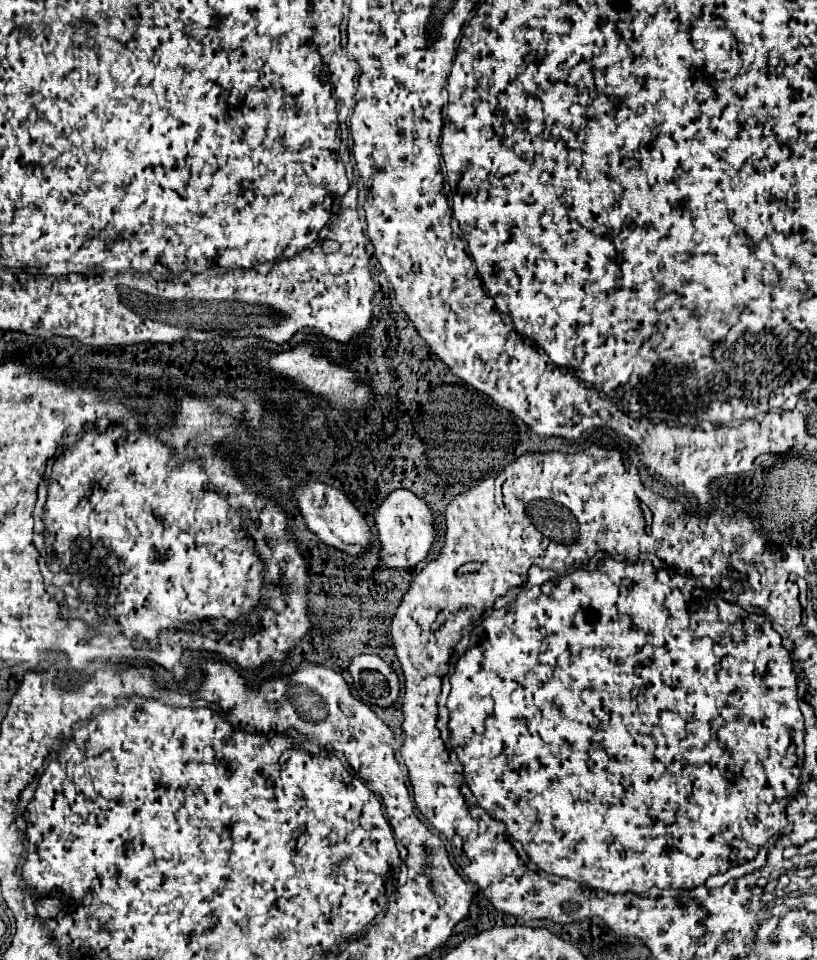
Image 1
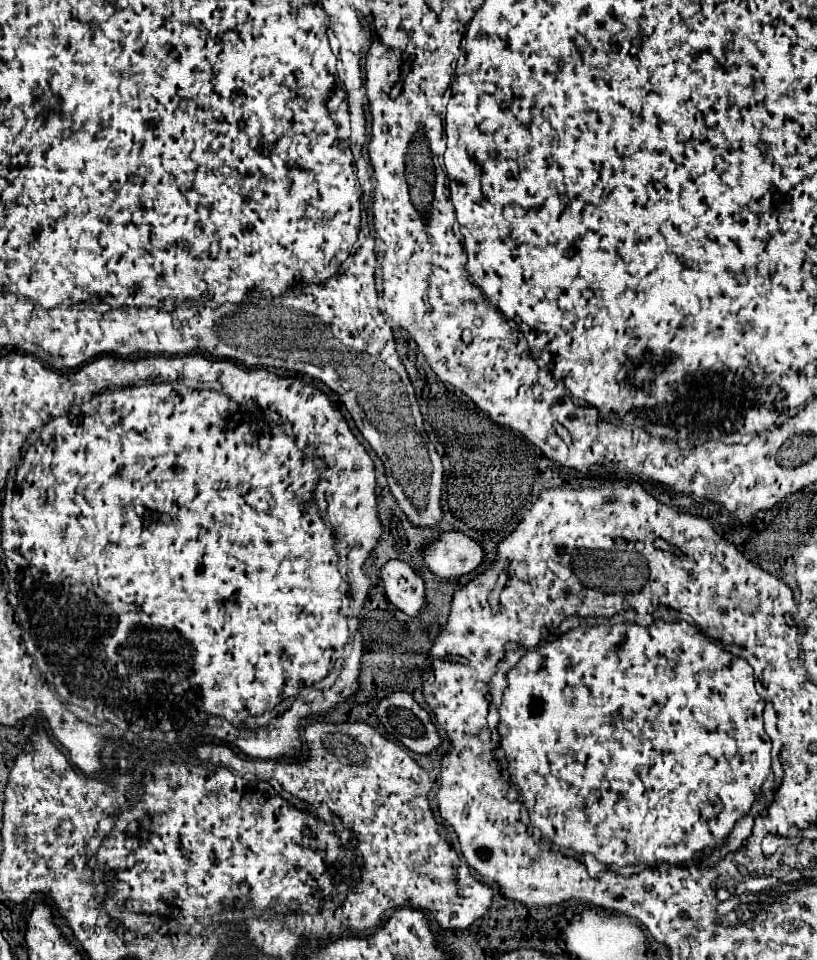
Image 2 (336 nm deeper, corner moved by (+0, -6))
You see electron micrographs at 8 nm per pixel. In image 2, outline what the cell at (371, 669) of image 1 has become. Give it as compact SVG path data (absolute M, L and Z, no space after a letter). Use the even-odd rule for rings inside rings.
M406 692L380 700L376 714L386 732L416 754L432 754L442 744L430 714Z

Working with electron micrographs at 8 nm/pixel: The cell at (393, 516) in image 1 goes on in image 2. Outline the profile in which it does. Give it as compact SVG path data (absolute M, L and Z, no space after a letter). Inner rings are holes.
M444 532L434 544L424 548L424 556L426 556L426 566L436 576L450 580L450 578L458 578L458 576L466 576L466 574L474 572L480 566L480 562L484 560L484 548L460 532Z

